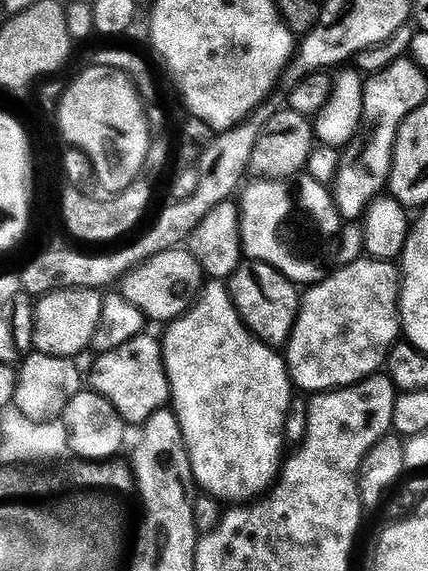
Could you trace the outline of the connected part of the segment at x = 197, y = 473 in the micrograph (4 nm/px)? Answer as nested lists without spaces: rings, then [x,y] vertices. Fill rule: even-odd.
[[[223,281],[204,282],[195,302],[166,331],[167,336],[161,339],[163,360],[171,382],[171,403],[191,458],[194,482],[220,501],[245,501],[266,492],[281,470],[279,450],[285,446],[284,427],[293,398],[286,358],[276,348],[262,343],[244,325],[231,300],[228,284]]]

